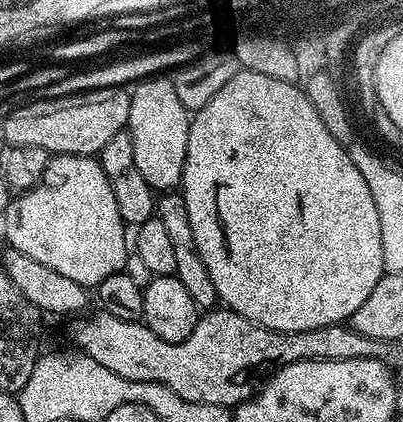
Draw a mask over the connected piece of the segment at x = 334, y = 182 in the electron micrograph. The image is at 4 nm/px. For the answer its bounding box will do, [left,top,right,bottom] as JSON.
[179,70,386,331]

